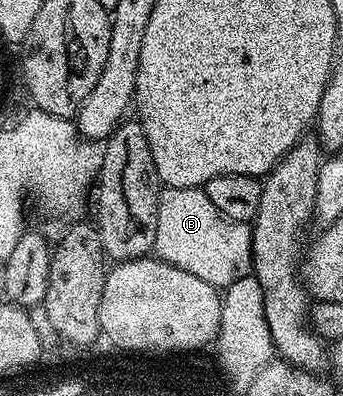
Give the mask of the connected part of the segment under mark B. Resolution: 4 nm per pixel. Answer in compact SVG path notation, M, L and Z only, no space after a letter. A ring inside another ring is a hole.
M165 188L162 191L153 247L160 259L203 278L216 288L229 286L252 271L252 227L244 221L226 218L201 188Z

